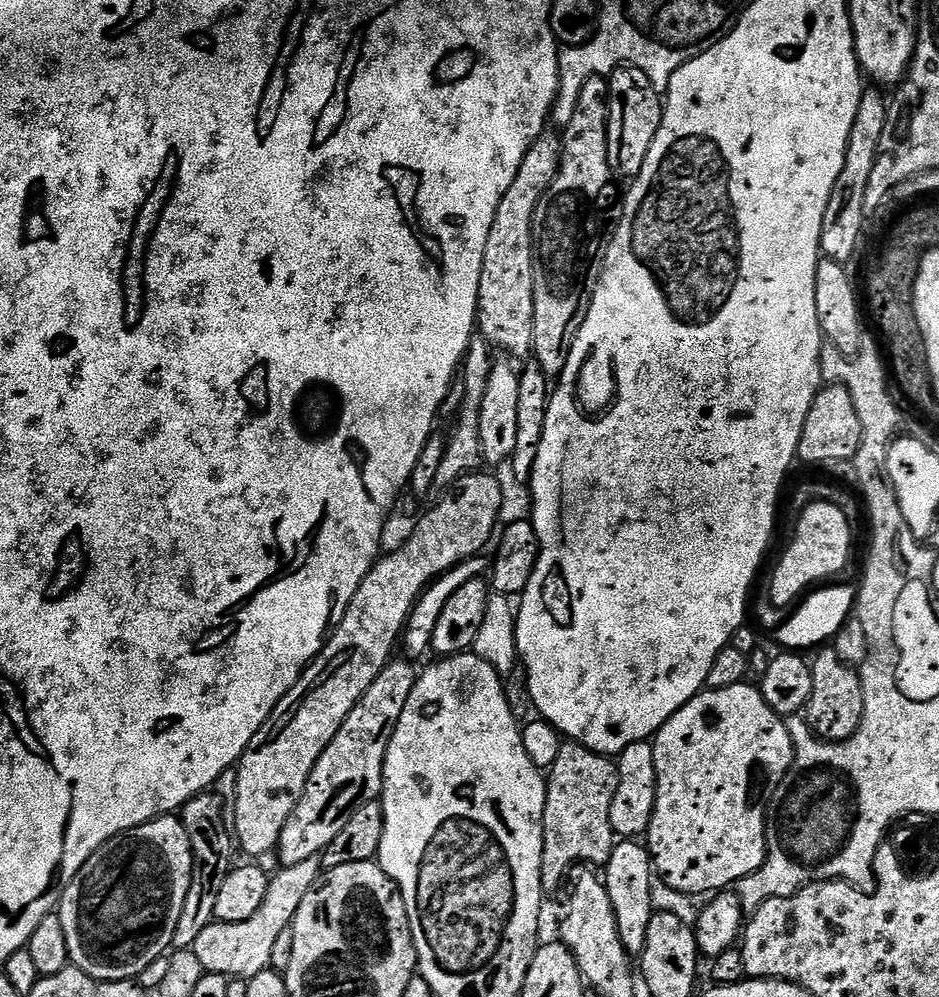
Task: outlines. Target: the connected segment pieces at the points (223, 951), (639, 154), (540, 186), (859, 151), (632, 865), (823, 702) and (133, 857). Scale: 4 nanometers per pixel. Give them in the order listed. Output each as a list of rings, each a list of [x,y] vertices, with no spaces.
[[[319,859],[307,860],[298,862],[293,868],[281,867],[279,871],[277,876],[269,879],[262,906],[258,906],[258,911],[246,918],[246,922],[213,922],[198,934],[198,942],[194,942],[190,951],[198,954],[198,962],[202,962],[205,972],[249,981],[258,973],[269,971],[274,945],[278,943],[282,930],[291,928],[298,906],[302,906],[302,898],[306,898],[322,875],[322,864]]]
[[[621,66],[612,73],[608,80],[608,161],[613,177],[620,176],[625,182],[631,181],[642,170],[642,162],[646,162],[646,154],[650,154],[650,146],[654,142],[654,134],[658,134],[658,126],[664,117],[664,106],[661,93],[654,90],[650,78],[642,74],[642,70],[631,66]]]
[[[546,130],[536,139],[534,146],[530,146],[530,150],[526,150],[526,158],[522,158],[522,166],[518,166],[518,174],[514,174],[514,182],[510,182],[510,190],[506,190],[506,194],[502,194],[502,202],[498,202],[494,214],[494,226],[490,226],[490,238],[486,238],[486,250],[482,258],[482,278],[478,286],[478,302],[476,303],[478,332],[493,349],[501,348],[504,351],[501,353],[512,358],[526,354],[524,357],[527,357],[532,352],[532,339],[534,338],[532,219],[542,194],[546,194],[546,190],[552,185],[560,169],[561,143],[561,137],[555,131]]]
[[[876,90],[865,91],[860,100],[858,118],[854,118],[850,142],[846,146],[846,163],[842,165],[842,174],[838,174],[838,182],[834,182],[834,190],[830,194],[830,202],[826,202],[826,214],[822,218],[820,250],[823,259],[833,260],[843,266],[855,254],[860,235],[864,232],[866,182],[870,182],[870,170],[874,170],[878,142],[882,142],[882,130],[886,130],[889,101],[872,91]]]
[[[632,838],[621,839],[613,847],[607,865],[603,869],[602,881],[608,888],[610,902],[613,904],[622,946],[632,958],[639,957],[640,953],[644,951],[646,930],[654,915],[650,898],[653,879],[654,865],[647,847]]]
[[[828,646],[820,651],[815,653],[816,660],[811,661],[812,693],[808,699],[806,719],[815,736],[819,736],[821,740],[829,740],[831,744],[837,744],[853,736],[862,722],[862,682],[859,671],[853,665],[842,662],[835,647]]]
[[[179,815],[158,816],[107,840],[66,885],[58,905],[62,930],[66,933],[68,959],[95,980],[135,981],[155,959],[172,948],[174,930],[192,877],[192,851],[186,826]]]

